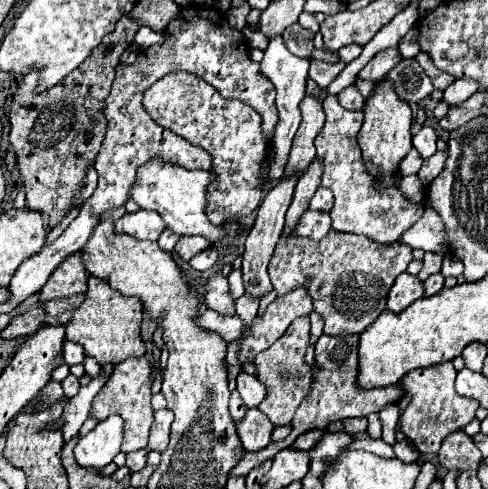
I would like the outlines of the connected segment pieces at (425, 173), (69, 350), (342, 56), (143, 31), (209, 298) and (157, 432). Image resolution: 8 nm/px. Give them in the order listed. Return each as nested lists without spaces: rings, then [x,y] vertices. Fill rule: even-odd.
[[[437,150],[429,160],[423,162],[423,168],[417,172],[417,176],[419,176],[419,180],[421,180],[425,186],[443,170],[445,160],[447,160],[447,152],[449,152],[449,150]]]
[[[65,342],[65,348],[63,348],[63,356],[65,356],[65,362],[69,366],[75,366],[75,364],[83,364],[85,356],[83,356],[83,348],[79,348],[79,344],[75,342]]]
[[[349,44],[349,46],[343,46],[341,50],[337,50],[337,54],[339,54],[339,60],[341,60],[343,64],[349,64],[349,62],[353,62],[355,58],[359,58],[361,50],[363,50],[363,46],[359,46],[359,44]]]
[[[141,26],[139,32],[135,34],[135,40],[133,40],[139,48],[149,48],[153,44],[163,44],[163,32],[153,32],[151,28],[147,26]]]
[[[223,274],[213,276],[205,286],[205,304],[215,308],[223,316],[235,316],[235,302],[229,294],[227,278]]]
[[[159,410],[155,412],[155,420],[153,420],[153,426],[151,426],[151,434],[149,434],[149,444],[151,446],[149,450],[157,450],[157,452],[163,452],[169,444],[169,428],[171,428],[171,422],[173,422],[173,412],[171,410]]]

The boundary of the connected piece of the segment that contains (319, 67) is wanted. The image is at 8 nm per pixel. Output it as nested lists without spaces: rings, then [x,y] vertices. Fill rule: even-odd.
[[[313,60],[311,62],[311,68],[309,68],[309,78],[319,86],[319,88],[327,88],[335,78],[337,74],[341,72],[343,68],[337,68],[337,62],[335,64],[327,64],[327,62],[317,62]]]

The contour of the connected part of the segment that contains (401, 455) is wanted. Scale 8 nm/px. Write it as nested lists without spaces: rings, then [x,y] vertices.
[[[407,439],[396,442],[393,446],[396,457],[403,462],[414,462],[420,457],[420,452]]]

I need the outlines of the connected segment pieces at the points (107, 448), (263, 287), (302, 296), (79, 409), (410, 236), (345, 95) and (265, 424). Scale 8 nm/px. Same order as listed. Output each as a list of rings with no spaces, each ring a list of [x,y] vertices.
[[[111,414],[99,422],[87,436],[75,446],[75,460],[85,468],[103,468],[119,452],[123,444],[123,418]]]
[[[279,180],[277,186],[273,186],[261,208],[259,208],[259,214],[257,214],[257,220],[245,240],[245,252],[243,252],[243,266],[241,266],[241,272],[243,272],[243,282],[245,282],[245,294],[247,296],[253,296],[253,298],[263,298],[267,296],[271,290],[273,290],[273,284],[269,280],[269,274],[267,274],[267,266],[271,262],[271,256],[273,256],[273,250],[275,250],[275,244],[281,236],[281,230],[283,230],[283,220],[285,220],[285,212],[291,204],[291,196],[293,196],[293,188],[295,188],[295,180]]]
[[[297,288],[295,292],[289,292],[283,298],[277,298],[269,304],[269,308],[261,316],[257,316],[249,330],[245,330],[245,348],[250,347],[251,352],[240,352],[239,362],[243,366],[245,362],[254,362],[257,354],[266,350],[283,336],[283,332],[289,328],[289,324],[295,318],[309,316],[313,312],[311,296],[305,288]]]
[[[103,368],[103,376],[101,376],[101,378],[91,380],[87,386],[83,386],[83,388],[79,390],[77,396],[73,396],[73,398],[67,402],[67,408],[63,410],[63,420],[65,420],[65,424],[63,424],[63,438],[65,438],[65,442],[67,442],[69,438],[73,438],[73,436],[79,432],[79,428],[83,426],[83,422],[89,418],[91,402],[93,402],[93,398],[97,396],[97,392],[103,388],[105,378],[111,374],[111,370],[113,370],[113,368]]]
[[[421,202],[421,204],[425,208],[423,218],[399,242],[409,244],[411,248],[421,248],[425,252],[431,252],[431,250],[433,252],[447,252],[447,240],[445,240],[441,218],[425,202]]]
[[[353,84],[353,86],[349,86],[349,88],[345,88],[345,90],[341,90],[339,92],[339,104],[345,108],[345,110],[363,110],[363,106],[365,106],[365,100],[363,100],[363,96],[359,94],[359,90],[357,90],[357,86]]]
[[[251,408],[247,416],[237,424],[237,434],[241,438],[241,444],[245,452],[259,452],[271,444],[271,432],[273,424],[259,408]]]

